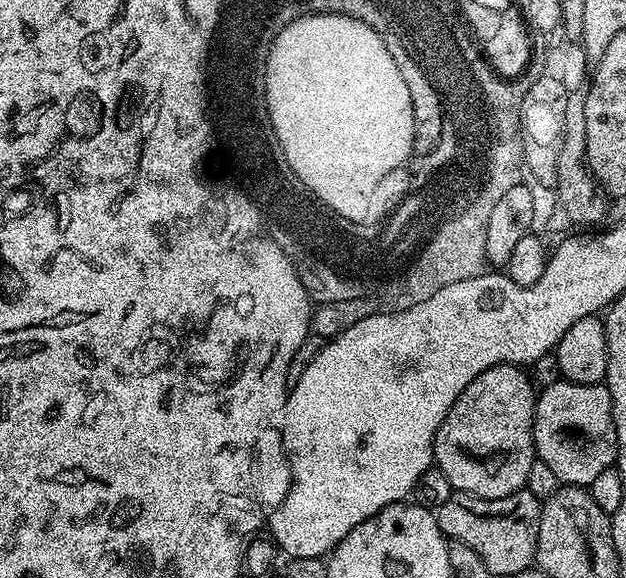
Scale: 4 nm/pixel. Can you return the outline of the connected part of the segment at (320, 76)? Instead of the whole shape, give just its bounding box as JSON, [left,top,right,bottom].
[264,17,412,223]

